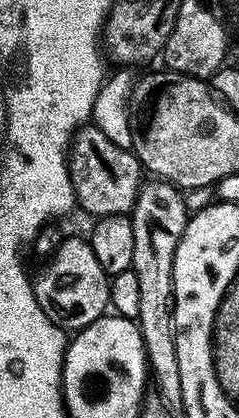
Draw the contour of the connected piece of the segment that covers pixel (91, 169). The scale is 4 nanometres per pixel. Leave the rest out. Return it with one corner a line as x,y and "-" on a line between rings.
88,122
72,133
68,153
68,176
74,188
76,205
93,218
128,215
134,211
135,200
143,185
142,161
128,148
110,142
99,127

